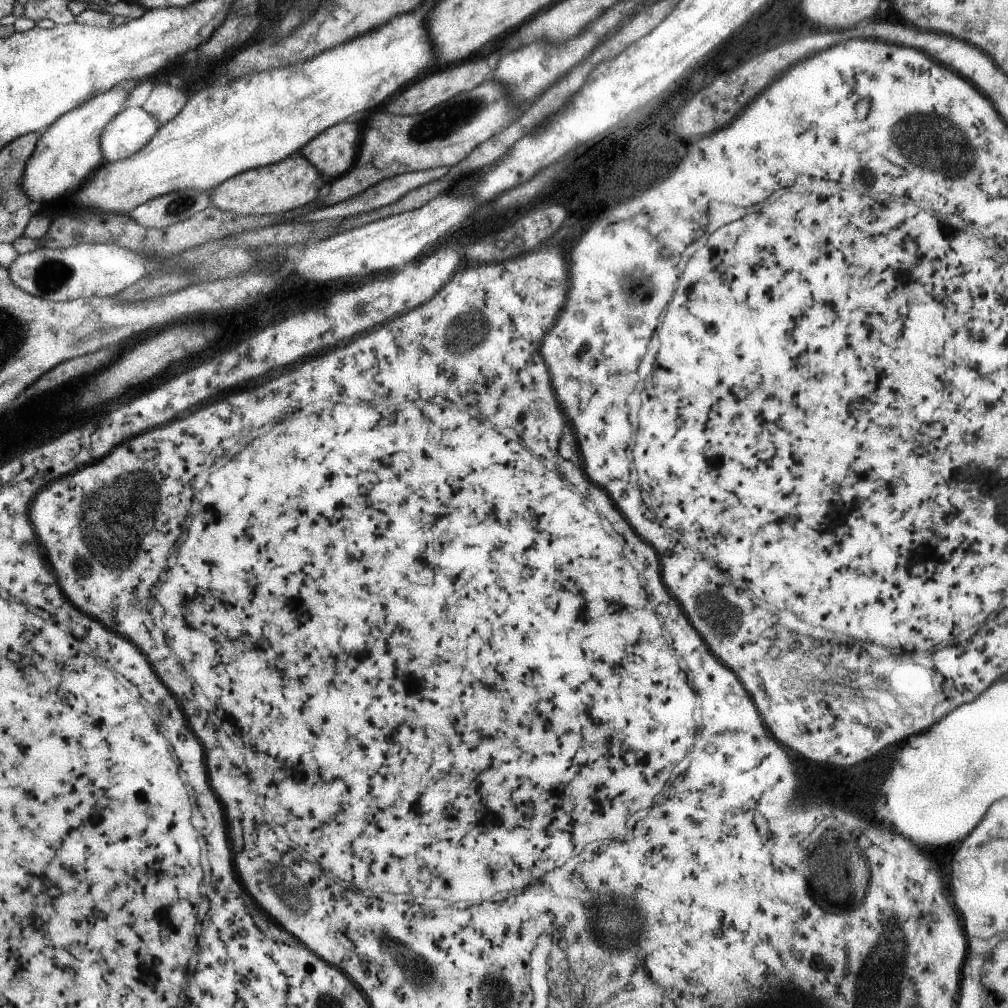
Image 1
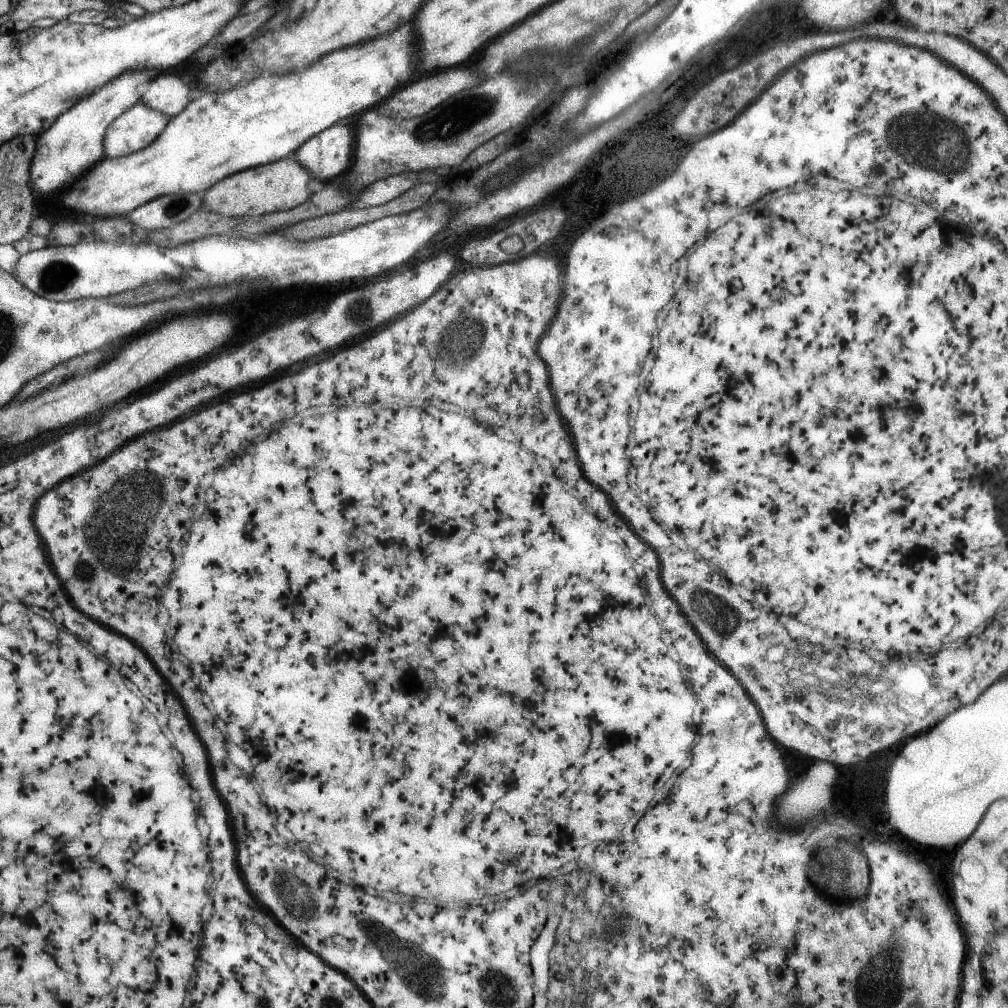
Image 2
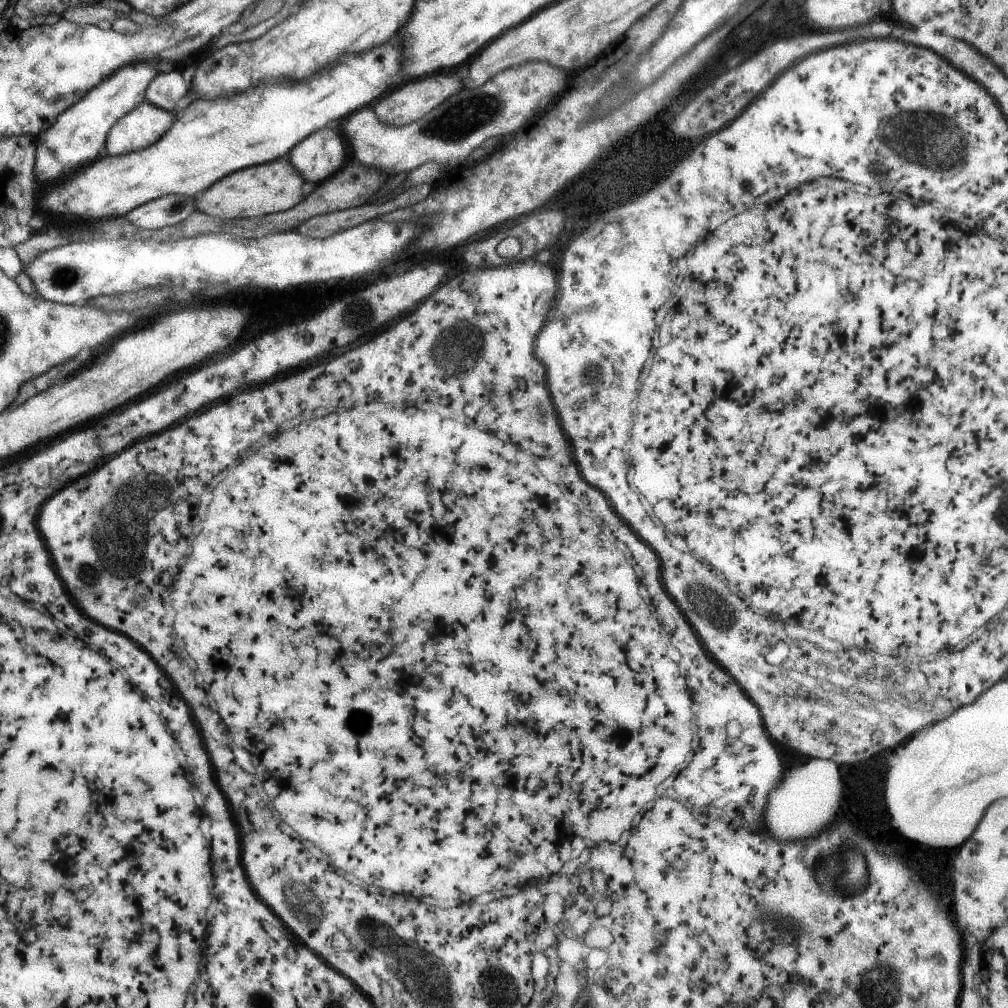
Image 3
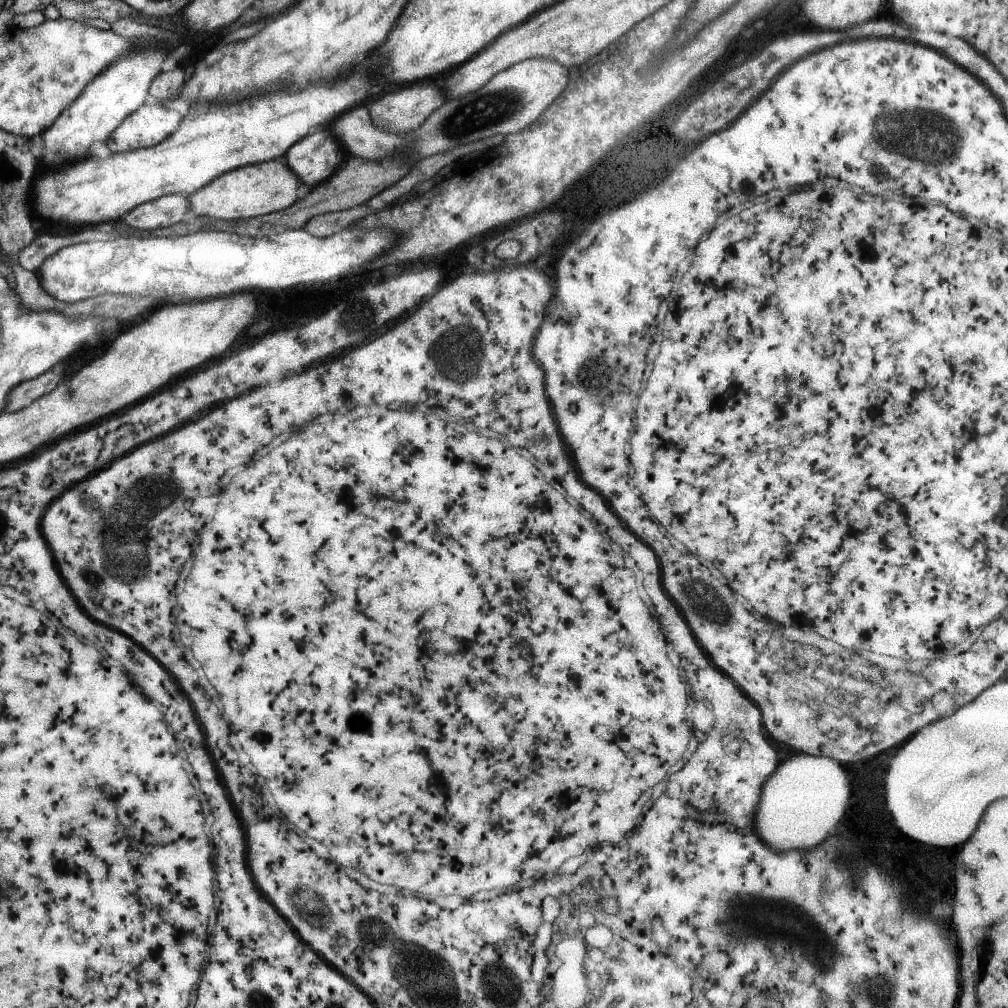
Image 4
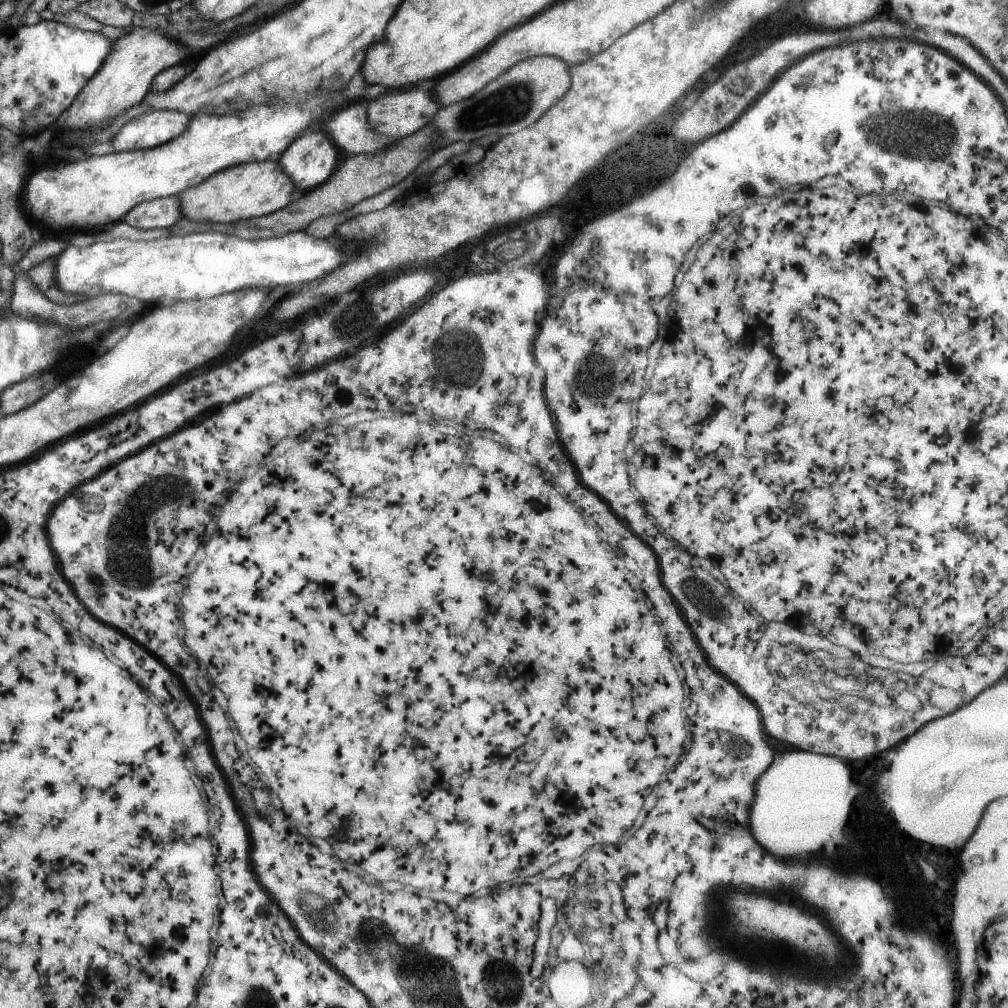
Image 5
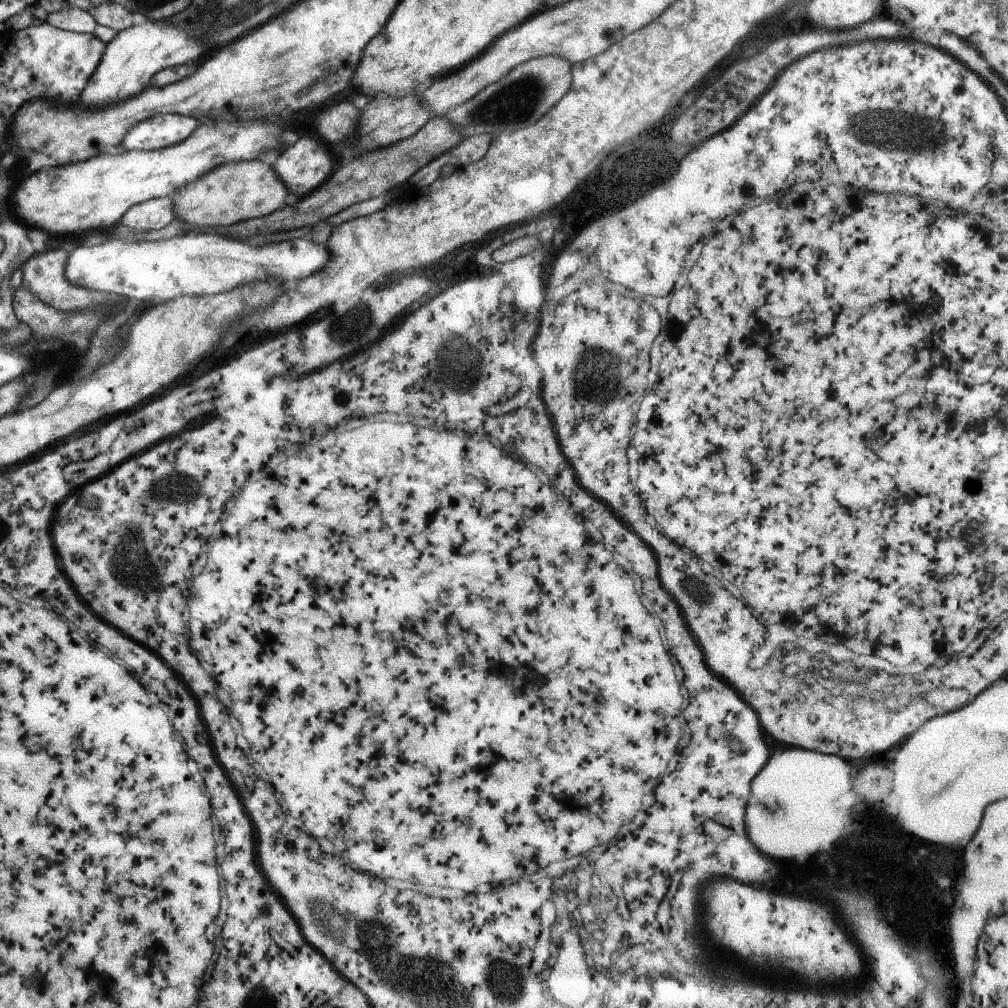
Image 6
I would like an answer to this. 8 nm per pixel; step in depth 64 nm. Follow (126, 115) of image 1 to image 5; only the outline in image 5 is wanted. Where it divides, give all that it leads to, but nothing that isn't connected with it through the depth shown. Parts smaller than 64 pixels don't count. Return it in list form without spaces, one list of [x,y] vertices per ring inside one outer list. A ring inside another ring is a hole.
[[[152,110],[127,122],[110,143],[116,152],[158,147],[182,135],[190,118],[179,111]]]

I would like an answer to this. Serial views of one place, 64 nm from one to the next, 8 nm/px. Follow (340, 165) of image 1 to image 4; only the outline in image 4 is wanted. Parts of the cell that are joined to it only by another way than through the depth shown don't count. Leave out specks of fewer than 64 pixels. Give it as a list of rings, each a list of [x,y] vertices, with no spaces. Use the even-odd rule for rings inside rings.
[[[329,130],[306,134],[283,156],[285,164],[298,176],[299,182],[312,188],[334,174],[339,166],[339,144]]]

